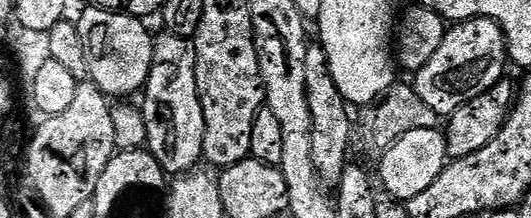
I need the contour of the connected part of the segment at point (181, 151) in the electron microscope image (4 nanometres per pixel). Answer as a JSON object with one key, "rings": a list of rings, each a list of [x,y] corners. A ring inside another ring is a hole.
{"rings":[[[164,31],[156,34],[153,66],[143,90],[145,102],[141,105],[141,117],[145,120],[144,144],[169,175],[188,175],[194,172],[200,166],[197,164],[202,164],[205,155],[205,120],[195,83],[196,58],[197,52],[190,38]]]}

